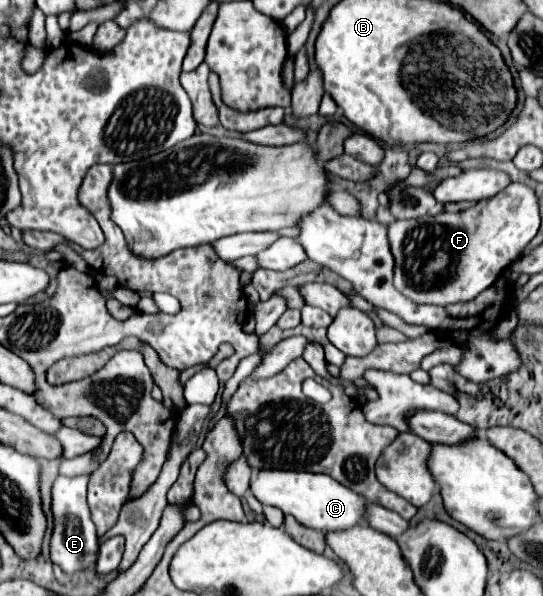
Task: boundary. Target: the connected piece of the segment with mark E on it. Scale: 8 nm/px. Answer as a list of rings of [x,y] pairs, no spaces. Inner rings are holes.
[[[81,474],[81,476],[59,476],[53,484],[53,516],[55,516],[55,530],[53,530],[53,538],[51,538],[51,560],[61,566],[61,570],[65,574],[75,574],[75,572],[85,572],[89,568],[95,566],[97,562],[97,552],[99,552],[99,544],[97,544],[97,532],[95,532],[95,524],[91,522],[91,514],[87,508],[87,484],[89,484],[89,476]]]

